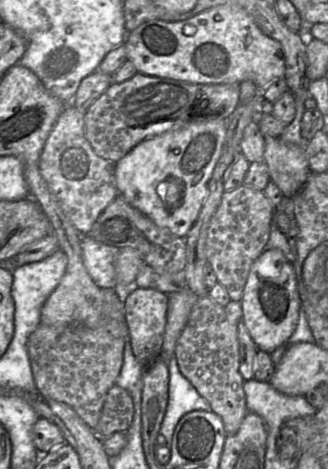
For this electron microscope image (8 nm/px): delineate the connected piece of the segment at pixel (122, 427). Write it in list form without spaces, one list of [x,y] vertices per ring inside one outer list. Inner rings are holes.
[[[115,384],[107,393],[96,434],[107,438],[117,432],[126,432],[134,417],[133,400],[125,389]]]

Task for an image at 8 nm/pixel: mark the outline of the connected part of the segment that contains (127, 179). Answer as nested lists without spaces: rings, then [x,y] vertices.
[[[205,116],[149,138],[115,163],[119,196],[157,226],[185,237],[196,222],[226,138],[226,118]]]

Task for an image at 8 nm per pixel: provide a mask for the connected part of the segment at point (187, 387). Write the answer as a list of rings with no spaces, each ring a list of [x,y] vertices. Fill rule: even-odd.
[[[174,357],[168,358],[169,389],[166,412],[159,434],[166,440],[165,446],[170,447],[176,425],[187,413],[202,410],[211,411],[210,405],[182,375]]]

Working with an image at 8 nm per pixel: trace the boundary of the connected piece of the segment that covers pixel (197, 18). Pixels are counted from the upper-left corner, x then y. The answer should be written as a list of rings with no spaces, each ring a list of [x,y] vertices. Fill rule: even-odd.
[[[234,4],[211,7],[187,20],[145,21],[127,33],[124,45],[127,58],[135,65],[138,73],[187,83],[240,84],[244,81],[251,81],[259,90],[264,90],[271,81],[283,78],[285,74],[284,52],[280,43],[264,34],[252,17]],[[186,25],[194,26],[195,32],[190,35],[186,34],[184,32]]]

